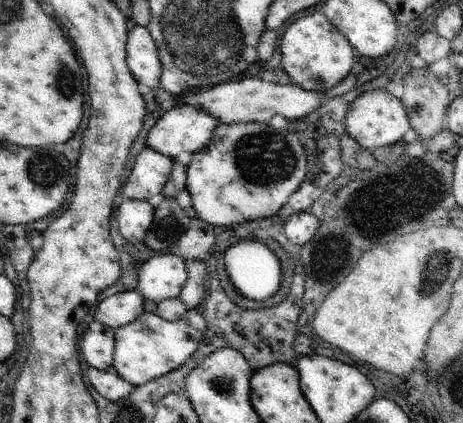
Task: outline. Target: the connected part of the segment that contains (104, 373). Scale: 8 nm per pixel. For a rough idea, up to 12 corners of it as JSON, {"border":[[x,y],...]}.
{"border":[[90,367],[88,379],[108,401],[127,398],[135,386],[113,370]]}

